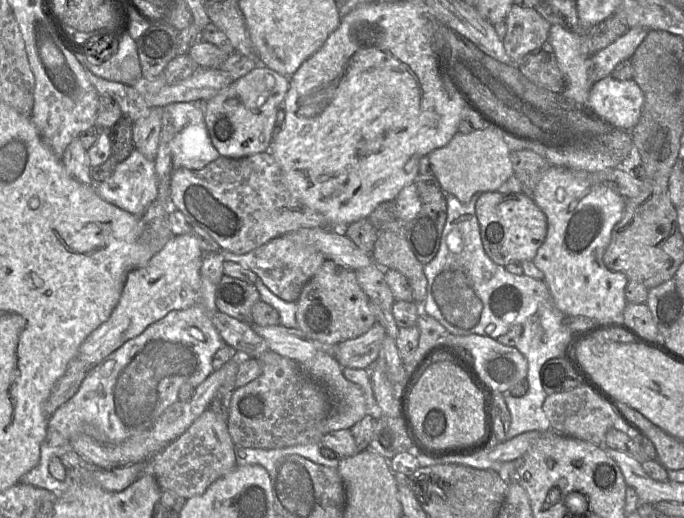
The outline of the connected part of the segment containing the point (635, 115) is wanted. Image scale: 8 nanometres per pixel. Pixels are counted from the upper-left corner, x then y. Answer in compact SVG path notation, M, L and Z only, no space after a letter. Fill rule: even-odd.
M608 76L593 84L586 107L615 129L631 131L640 119L643 103L643 92L635 80L620 81Z

